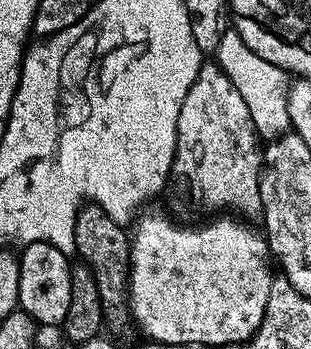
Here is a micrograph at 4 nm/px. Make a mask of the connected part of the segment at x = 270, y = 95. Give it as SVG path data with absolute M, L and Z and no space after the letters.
M229 28L223 34L218 48L214 51L214 58L217 65L226 72L226 76L230 77L234 88L237 88L239 94L242 95L242 100L250 111L256 133L261 139L269 142L291 129L288 106L291 81L287 71L270 64L268 60L264 60L256 52L247 48L241 34L234 28Z

